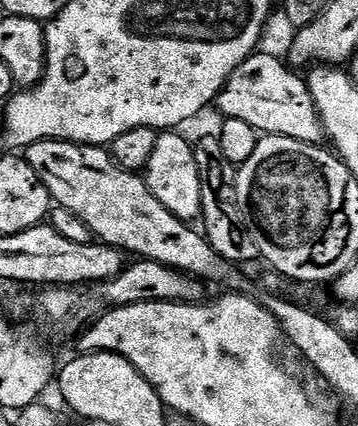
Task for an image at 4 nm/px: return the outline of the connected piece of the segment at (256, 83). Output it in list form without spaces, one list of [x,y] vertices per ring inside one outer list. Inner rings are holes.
[[[264,50],[248,56],[231,74],[225,89],[217,96],[215,108],[222,112],[222,117],[247,122],[258,134],[286,136],[299,142],[321,144],[321,119],[309,93],[309,85],[293,73],[296,71],[282,57],[281,60],[277,56],[268,56]]]

